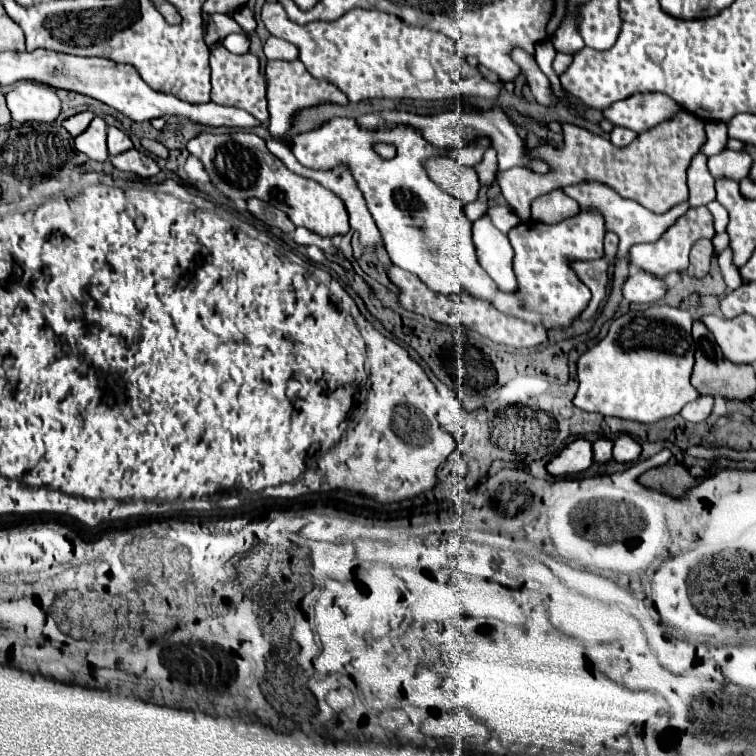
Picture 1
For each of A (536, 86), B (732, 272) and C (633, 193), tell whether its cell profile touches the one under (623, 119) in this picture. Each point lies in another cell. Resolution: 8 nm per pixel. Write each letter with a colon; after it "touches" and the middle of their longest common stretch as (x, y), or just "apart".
A: apart
B: apart
C: touches (661, 123)

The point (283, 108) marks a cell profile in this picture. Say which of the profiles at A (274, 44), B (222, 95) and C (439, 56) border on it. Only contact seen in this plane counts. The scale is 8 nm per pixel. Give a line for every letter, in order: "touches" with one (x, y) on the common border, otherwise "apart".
A: touches (283, 59)
B: touches (266, 97)
C: touches (324, 80)

